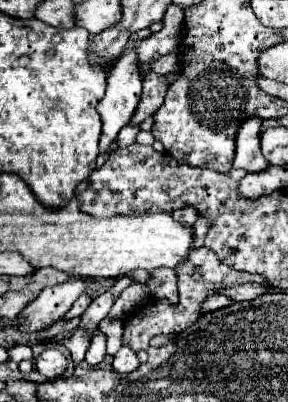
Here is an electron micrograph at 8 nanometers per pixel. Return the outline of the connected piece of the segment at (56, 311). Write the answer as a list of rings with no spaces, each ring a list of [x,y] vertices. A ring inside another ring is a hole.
[[[70,278],[66,284],[44,288],[44,292],[40,292],[38,298],[24,308],[26,320],[20,324],[20,330],[38,330],[60,320],[70,310],[74,300],[86,290],[86,286],[86,278]]]

